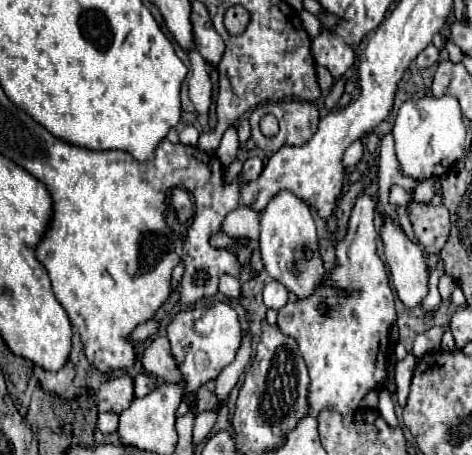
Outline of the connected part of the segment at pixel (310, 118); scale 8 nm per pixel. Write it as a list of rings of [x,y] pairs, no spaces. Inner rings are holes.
[[[286,100],[286,102],[276,102],[276,104],[266,104],[266,106],[256,106],[250,114],[250,126],[252,126],[252,140],[256,142],[258,148],[264,152],[274,154],[278,148],[282,148],[286,142],[290,146],[302,146],[306,144],[316,128],[318,128],[318,110],[310,102],[300,102],[300,100]],[[264,114],[274,114],[280,124],[280,132],[272,138],[266,138],[260,132],[260,118]]]

